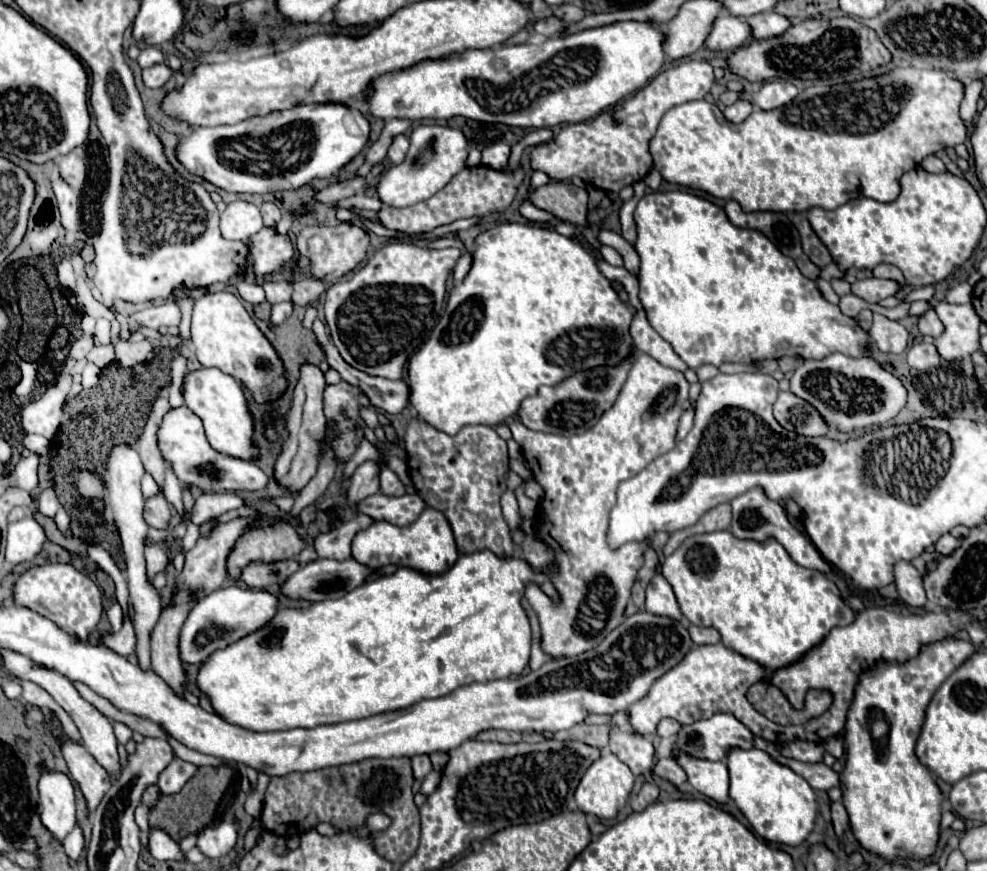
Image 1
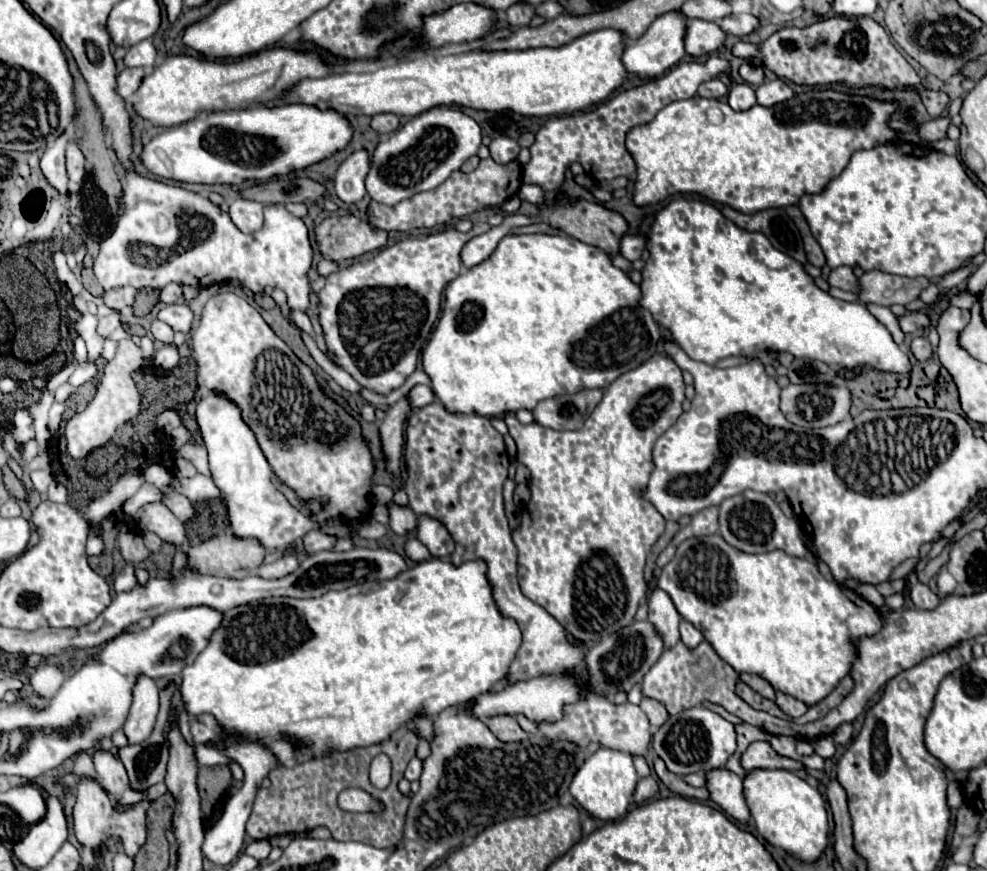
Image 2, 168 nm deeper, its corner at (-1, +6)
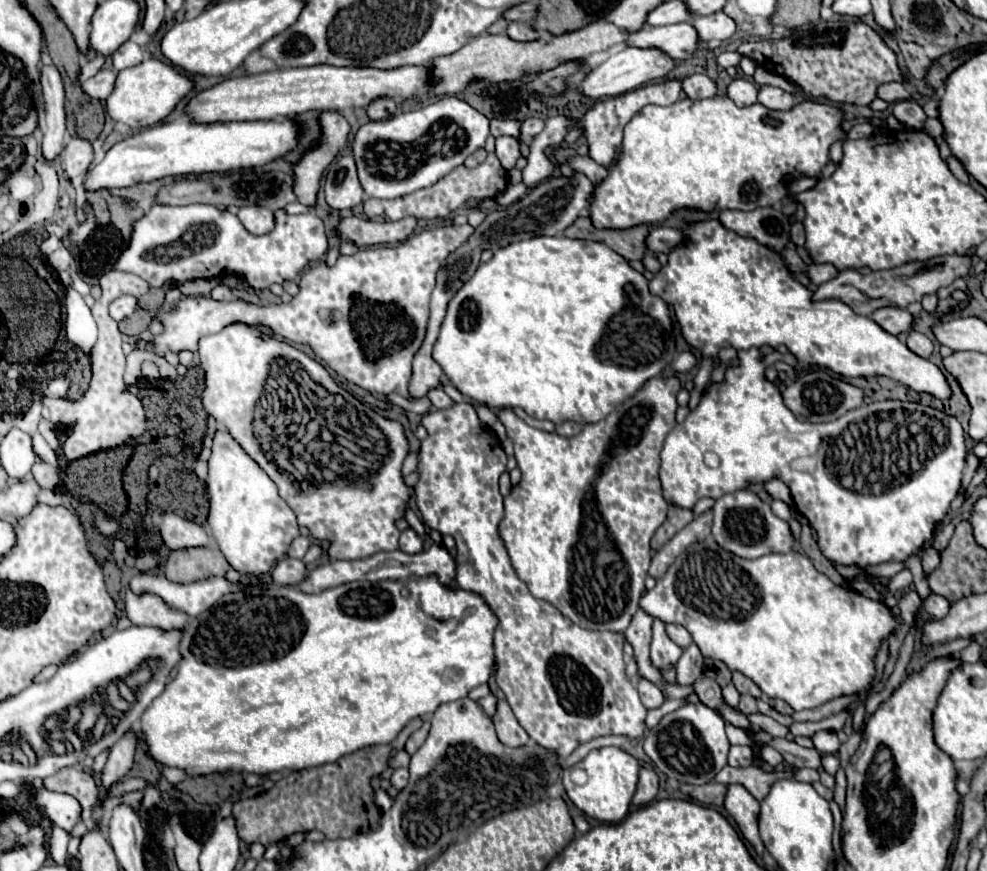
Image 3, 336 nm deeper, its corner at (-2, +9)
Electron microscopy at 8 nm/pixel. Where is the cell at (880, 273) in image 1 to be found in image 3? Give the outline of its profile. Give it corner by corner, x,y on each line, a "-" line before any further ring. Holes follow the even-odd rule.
941,255
941,257
931,257
925,261
911,261
901,267
893,267
891,271
899,273
885,273
885,271
873,271
873,273
859,273
853,269
839,271
837,277
833,277
827,283
821,283
813,291
813,301
823,301
823,299
839,299
845,305
849,305
857,315
869,317
873,311
881,307
899,307
907,309
909,303
921,301
923,295
927,293
937,293
941,287
949,287
955,279
965,277
971,267
971,257
969,255

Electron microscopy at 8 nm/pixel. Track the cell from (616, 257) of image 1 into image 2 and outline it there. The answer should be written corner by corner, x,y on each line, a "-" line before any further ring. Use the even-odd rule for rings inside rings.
624,236
620,240
620,254
630,262
638,260
642,250
644,250
644,238
642,236

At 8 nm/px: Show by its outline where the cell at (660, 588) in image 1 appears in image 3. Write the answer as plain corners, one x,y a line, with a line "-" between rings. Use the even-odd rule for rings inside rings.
655,619
653,641
651,641
651,663
653,663
653,667
659,671
663,671
665,667
675,667
681,655
683,655
683,649
667,637
665,623

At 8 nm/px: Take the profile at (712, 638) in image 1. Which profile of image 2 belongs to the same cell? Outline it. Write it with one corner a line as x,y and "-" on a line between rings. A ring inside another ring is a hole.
682,620
680,622
680,634
682,634
682,642
688,646
688,648
696,648
702,640
704,640
704,634
690,622

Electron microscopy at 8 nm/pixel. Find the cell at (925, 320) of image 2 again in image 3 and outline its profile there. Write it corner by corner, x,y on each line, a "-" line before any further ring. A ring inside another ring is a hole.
885,307
885,309
877,309
877,311
871,315
871,319
873,319
881,329
885,329
887,333
899,335
899,333
911,329
913,315
911,315
907,309

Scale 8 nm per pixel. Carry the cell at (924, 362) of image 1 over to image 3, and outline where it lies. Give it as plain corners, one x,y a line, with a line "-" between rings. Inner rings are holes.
909,331
909,337
907,337
907,347
917,353
919,357
929,357
933,353
933,343
929,337
925,337
923,333
919,331

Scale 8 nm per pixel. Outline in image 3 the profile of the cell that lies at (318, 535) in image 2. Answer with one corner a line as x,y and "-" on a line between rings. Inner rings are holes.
295,537
293,543
289,545
287,549
287,557
293,557
293,559
303,559
303,555
307,553
311,541
307,537

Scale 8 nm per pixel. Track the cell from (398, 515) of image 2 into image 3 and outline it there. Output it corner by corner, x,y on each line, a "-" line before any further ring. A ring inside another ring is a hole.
407,529
407,531
401,533
399,545
401,545
401,551
405,551
409,555
415,555
415,553
423,551
423,541
421,541
421,537
413,529

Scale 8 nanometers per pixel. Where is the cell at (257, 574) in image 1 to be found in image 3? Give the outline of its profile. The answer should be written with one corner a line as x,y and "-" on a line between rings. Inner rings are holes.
289,557
281,559
277,567
271,571
273,581
279,585
299,585
301,581
307,579
307,575
309,573
307,573
305,563
299,559
289,559

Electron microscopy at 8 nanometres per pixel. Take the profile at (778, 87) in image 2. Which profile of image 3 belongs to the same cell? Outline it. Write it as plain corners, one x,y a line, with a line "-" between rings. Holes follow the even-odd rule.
763,85
759,89
759,97
757,101
761,105
765,105
767,109
775,109
775,111
789,111
793,109
795,101
793,101
793,95
779,89
779,87
771,87
771,85

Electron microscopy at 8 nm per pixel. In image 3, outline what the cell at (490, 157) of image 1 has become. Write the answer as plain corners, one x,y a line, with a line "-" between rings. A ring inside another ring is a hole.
497,137
497,149
495,149
495,153
497,153
497,157
499,157
499,161
501,161
505,171
513,169
517,159
521,157
519,143
513,137

